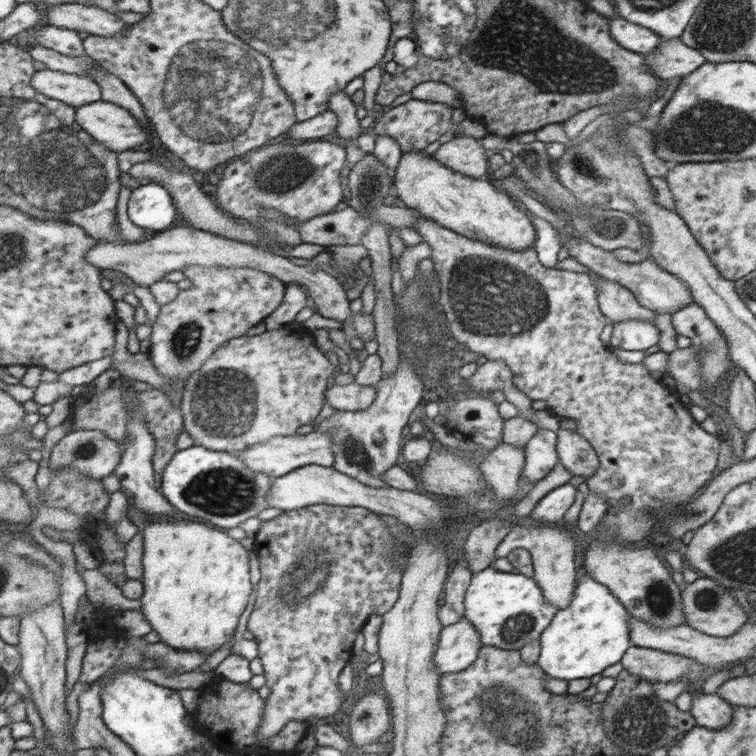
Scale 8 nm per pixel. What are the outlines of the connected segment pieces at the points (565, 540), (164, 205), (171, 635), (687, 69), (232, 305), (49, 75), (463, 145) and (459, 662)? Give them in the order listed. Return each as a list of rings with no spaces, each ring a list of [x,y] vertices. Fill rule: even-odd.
[[[524,520],[515,523],[515,526],[501,540],[494,551],[494,558],[501,559],[511,552],[521,548],[531,556],[533,566],[533,580],[544,593],[545,601],[561,610],[568,607],[576,598],[576,588],[573,586],[575,578],[575,562],[573,562],[573,540],[567,530],[551,526],[551,524],[531,524]]]
[[[141,183],[128,202],[130,219],[153,232],[163,231],[175,220],[175,209],[168,190],[155,183]]]
[[[157,519],[146,524],[141,533],[145,540],[144,576],[141,579],[145,593],[140,603],[149,626],[157,633],[159,640],[171,648],[207,656],[213,654],[233,637],[236,628],[241,628],[241,612],[246,609],[251,592],[247,550],[227,534],[191,520]]]
[[[662,40],[655,51],[644,56],[644,64],[660,81],[691,75],[705,62],[707,59],[703,54],[681,41]]]
[[[186,266],[181,270],[192,286],[179,290],[177,296],[158,310],[149,335],[149,358],[153,368],[169,380],[180,380],[172,393],[166,394],[171,409],[179,409],[182,389],[189,375],[228,340],[245,335],[249,328],[264,321],[281,302],[283,284],[260,269],[224,266]]]
[[[46,68],[37,72],[33,86],[40,94],[77,108],[102,100],[102,89],[98,82],[77,74]]]
[[[453,137],[449,142],[440,144],[431,156],[435,160],[440,161],[441,164],[448,166],[453,172],[463,174],[463,176],[478,179],[481,177],[481,174],[487,170],[485,150],[483,150],[481,142],[477,142],[477,139],[471,137]]]
[[[463,616],[457,622],[443,626],[433,664],[440,675],[465,671],[476,661],[481,647],[480,633]]]

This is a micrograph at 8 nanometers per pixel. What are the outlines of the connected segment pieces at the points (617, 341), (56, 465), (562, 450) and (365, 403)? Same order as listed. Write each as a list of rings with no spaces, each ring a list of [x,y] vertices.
[[[627,320],[613,323],[609,344],[621,350],[649,349],[649,346],[657,344],[659,332],[651,326],[652,322]]]
[[[73,429],[53,447],[49,468],[53,472],[59,472],[63,467],[73,467],[88,477],[103,480],[106,476],[111,476],[116,472],[124,454],[123,447],[123,443],[109,438],[105,432]]]
[[[557,430],[555,448],[558,462],[573,475],[591,476],[600,465],[592,446],[571,430]]]
[[[355,382],[349,385],[331,384],[325,396],[329,406],[337,411],[361,411],[371,406],[376,398],[375,385],[361,385]]]

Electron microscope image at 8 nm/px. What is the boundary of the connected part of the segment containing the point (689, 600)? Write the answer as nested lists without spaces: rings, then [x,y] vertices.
[[[709,577],[697,578],[691,584],[683,586],[684,624],[703,634],[725,638],[740,630],[745,623],[750,622],[747,613],[729,594],[727,589]]]

